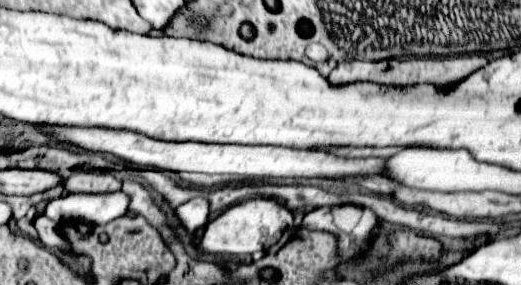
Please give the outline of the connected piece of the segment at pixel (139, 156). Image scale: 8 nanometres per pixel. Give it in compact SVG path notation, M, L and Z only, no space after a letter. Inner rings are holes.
M37 125L39 131L53 133L59 141L69 141L91 153L109 153L117 159L123 159L141 167L155 167L167 171L197 171L197 173L223 173L223 175L241 175L241 177L295 177L295 179L337 179L337 177L365 177L365 175L383 175L387 169L387 159L345 159L329 151L301 151L285 147L253 147L253 145L211 145L211 143L175 143L159 141L133 131L113 131L99 127L51 127Z

